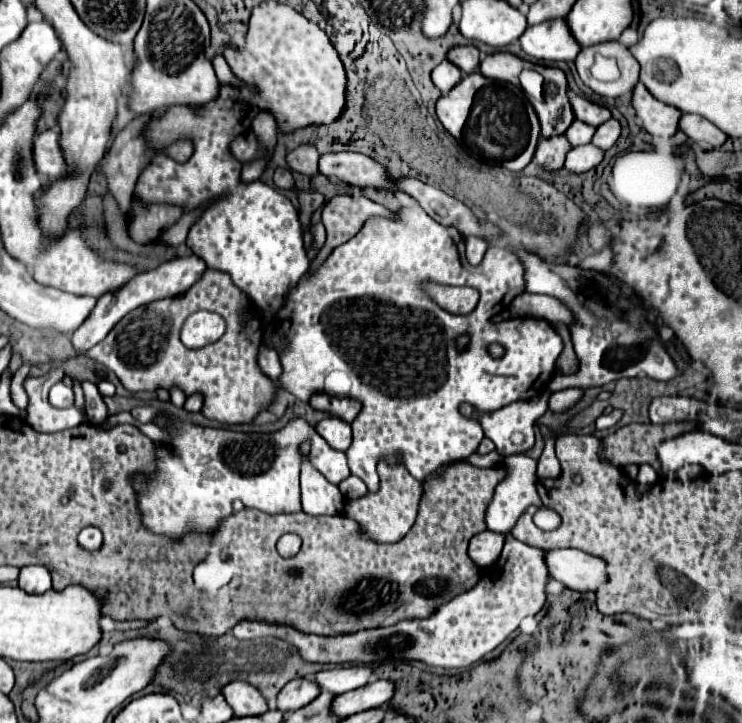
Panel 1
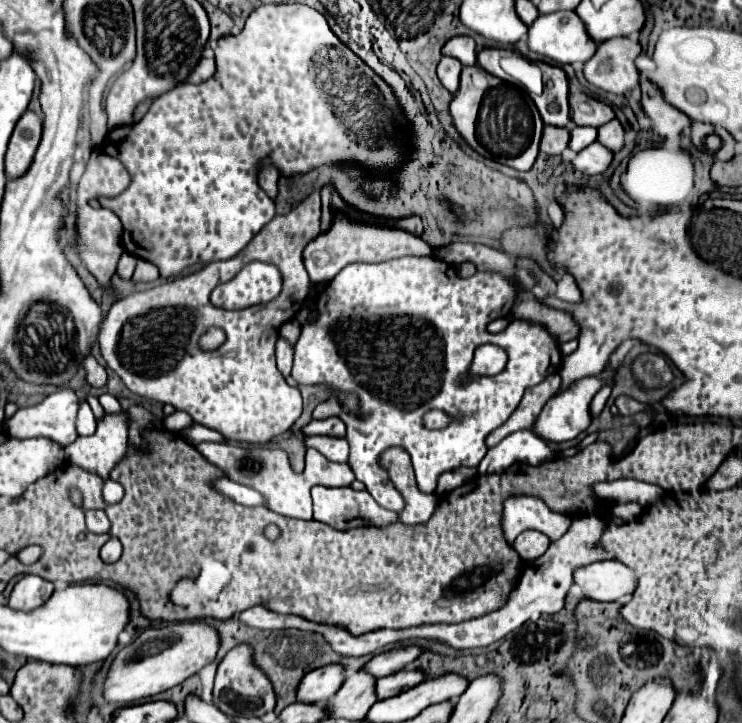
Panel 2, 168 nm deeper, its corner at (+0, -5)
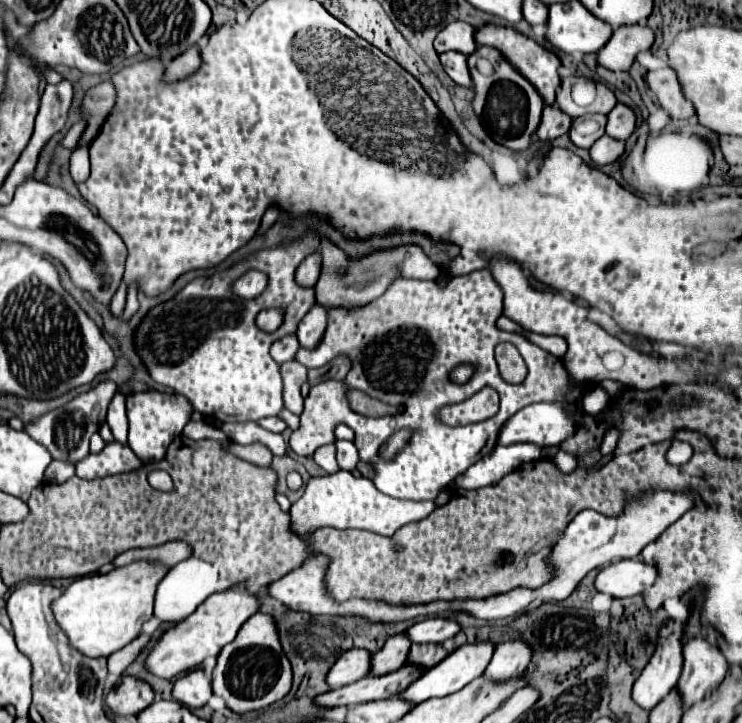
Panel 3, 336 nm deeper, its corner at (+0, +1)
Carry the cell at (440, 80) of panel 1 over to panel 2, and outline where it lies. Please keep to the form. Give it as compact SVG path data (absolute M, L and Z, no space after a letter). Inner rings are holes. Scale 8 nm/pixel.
M443 58L437 66L437 78L441 80L441 84L451 92L455 94L457 88L459 88L459 74L461 74L461 62L459 60L453 60L453 58Z

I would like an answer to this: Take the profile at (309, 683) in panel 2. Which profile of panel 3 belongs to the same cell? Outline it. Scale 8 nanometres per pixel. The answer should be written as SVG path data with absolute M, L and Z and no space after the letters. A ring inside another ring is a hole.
M349 650L341 654L333 670L327 674L327 684L331 688L341 688L365 678L371 670L371 652L369 650Z

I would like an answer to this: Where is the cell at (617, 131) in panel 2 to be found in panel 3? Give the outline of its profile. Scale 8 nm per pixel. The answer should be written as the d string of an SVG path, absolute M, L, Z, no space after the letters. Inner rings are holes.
M617 104L609 112L607 134L617 140L627 140L633 134L633 130L635 130L635 112L625 104Z

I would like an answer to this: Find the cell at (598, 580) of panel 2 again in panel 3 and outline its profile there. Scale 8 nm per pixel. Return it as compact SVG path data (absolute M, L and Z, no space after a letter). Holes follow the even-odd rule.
M621 560L597 574L595 586L599 592L611 594L613 598L629 598L647 592L657 580L657 568L645 562Z

